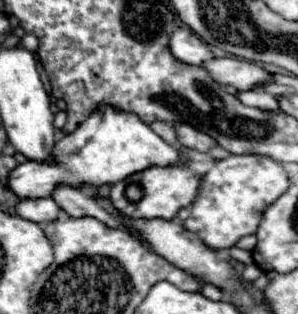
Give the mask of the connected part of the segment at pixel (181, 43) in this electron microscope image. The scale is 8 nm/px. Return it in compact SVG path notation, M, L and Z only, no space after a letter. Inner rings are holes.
M180 27L170 37L170 51L176 59L190 63L190 65L202 65L210 59L214 59L214 53L210 51L210 45L202 41L192 29Z

